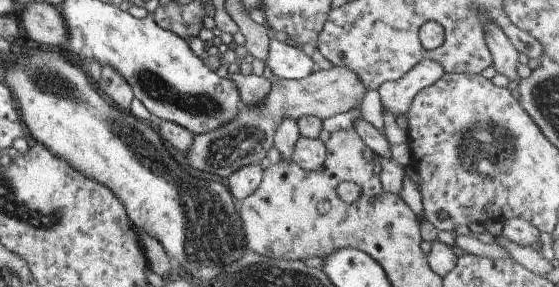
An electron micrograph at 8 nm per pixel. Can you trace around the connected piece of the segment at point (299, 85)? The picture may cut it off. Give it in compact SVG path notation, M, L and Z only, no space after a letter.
M333 66L328 70L316 69L300 80L280 78L279 81L272 81L269 93L259 103L246 108L241 106L233 121L209 133L193 136L191 147L185 153L188 170L195 169L196 173L204 177L216 175L223 179L228 178L240 167L260 163L271 149L275 130L283 117L296 120L303 115L313 115L322 122L337 113L358 108L366 92L365 85L361 85L361 81L357 79L357 73L343 66Z

